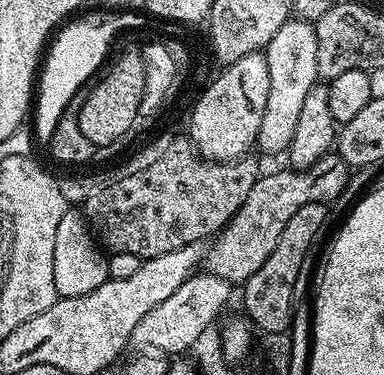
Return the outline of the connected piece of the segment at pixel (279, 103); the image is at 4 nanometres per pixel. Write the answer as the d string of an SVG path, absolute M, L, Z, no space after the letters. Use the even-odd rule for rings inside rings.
M292 18L283 23L265 47L264 56L270 69L269 100L259 126L257 146L266 153L285 152L298 121L304 98L317 84L318 41L315 24Z

